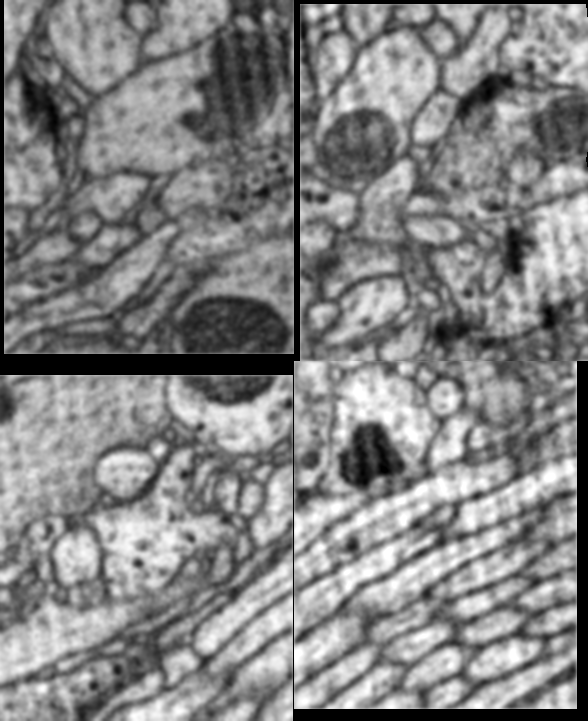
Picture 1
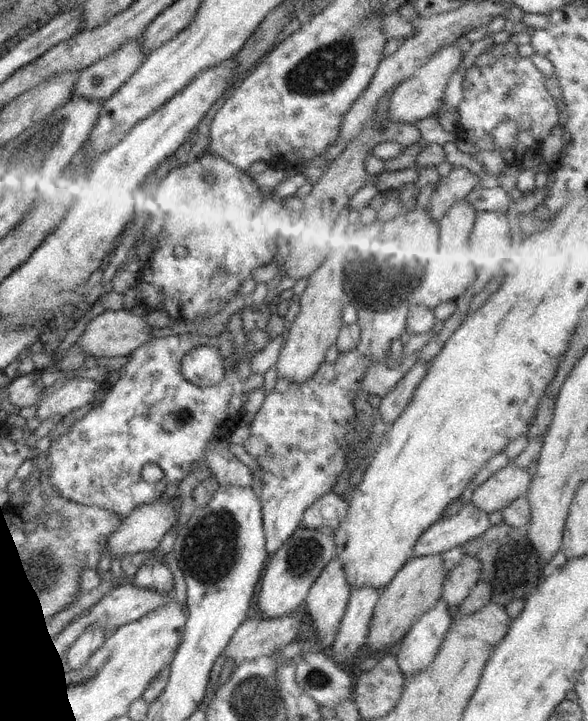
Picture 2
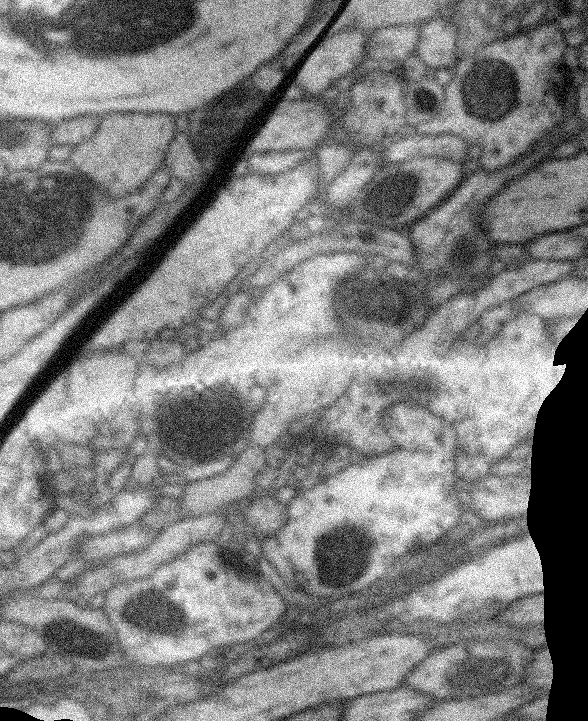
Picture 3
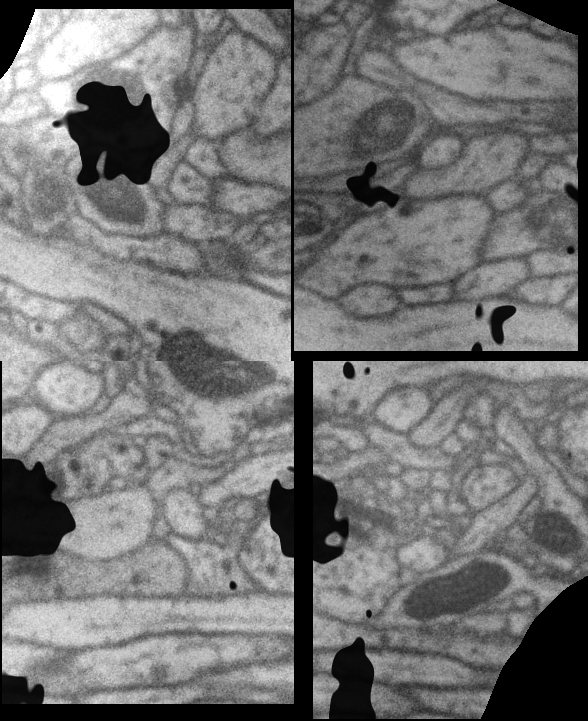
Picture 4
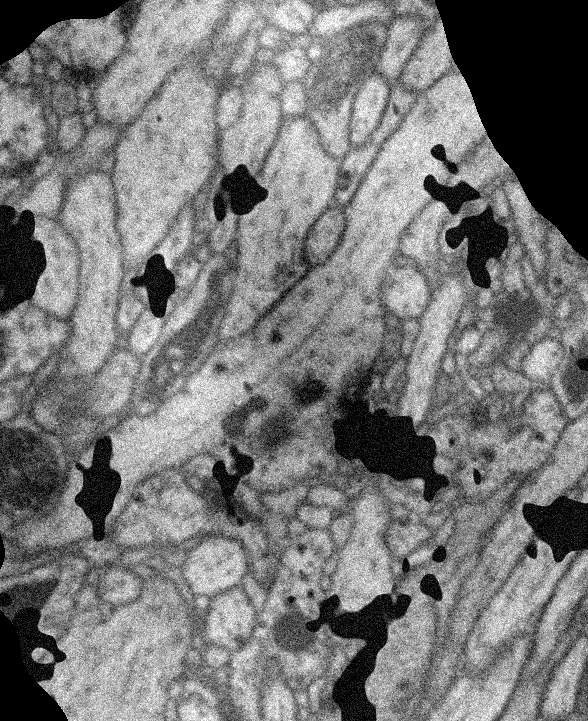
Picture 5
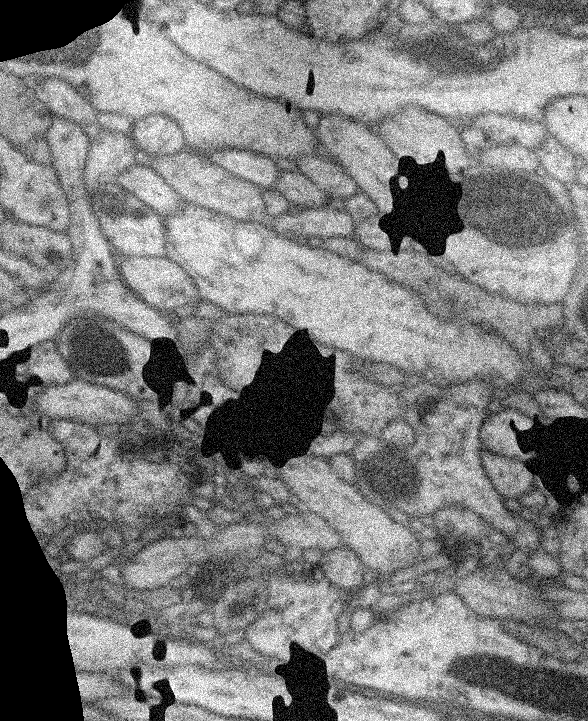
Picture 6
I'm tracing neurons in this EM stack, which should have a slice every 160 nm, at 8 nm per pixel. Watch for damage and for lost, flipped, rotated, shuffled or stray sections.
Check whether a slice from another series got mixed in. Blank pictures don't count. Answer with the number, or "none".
none

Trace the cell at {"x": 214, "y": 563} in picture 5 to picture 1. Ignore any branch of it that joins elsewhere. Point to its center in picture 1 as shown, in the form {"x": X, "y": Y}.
{"x": 127, "y": 471}

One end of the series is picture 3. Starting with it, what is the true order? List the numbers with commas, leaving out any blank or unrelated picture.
3, 2, 6, 5, 4, 1

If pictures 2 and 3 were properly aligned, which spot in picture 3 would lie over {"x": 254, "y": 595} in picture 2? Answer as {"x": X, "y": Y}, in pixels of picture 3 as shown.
{"x": 443, "y": 194}

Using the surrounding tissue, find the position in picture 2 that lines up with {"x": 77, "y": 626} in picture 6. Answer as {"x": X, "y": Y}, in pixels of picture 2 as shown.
{"x": 41, "y": 320}

